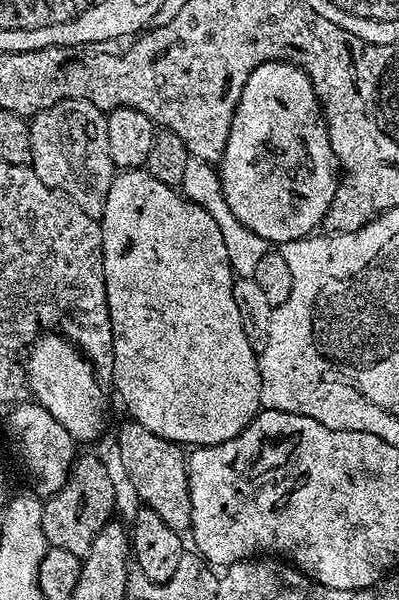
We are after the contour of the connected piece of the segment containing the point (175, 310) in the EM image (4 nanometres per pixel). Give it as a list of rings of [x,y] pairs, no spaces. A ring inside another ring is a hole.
[[[125,169],[114,174],[113,184],[107,193],[107,205],[101,218],[101,236],[103,237],[103,273],[107,289],[107,305],[113,326],[113,374],[117,379],[117,391],[130,411],[132,422],[151,429],[172,443],[188,445],[190,448],[210,447],[216,443],[235,437],[252,419],[257,418],[261,405],[261,365],[259,356],[247,345],[247,333],[243,331],[243,321],[239,321],[239,305],[235,305],[233,284],[235,272],[231,269],[227,257],[227,245],[223,245],[223,233],[219,233],[219,225],[207,209],[195,205],[185,198],[176,187],[163,185],[145,169]]]

